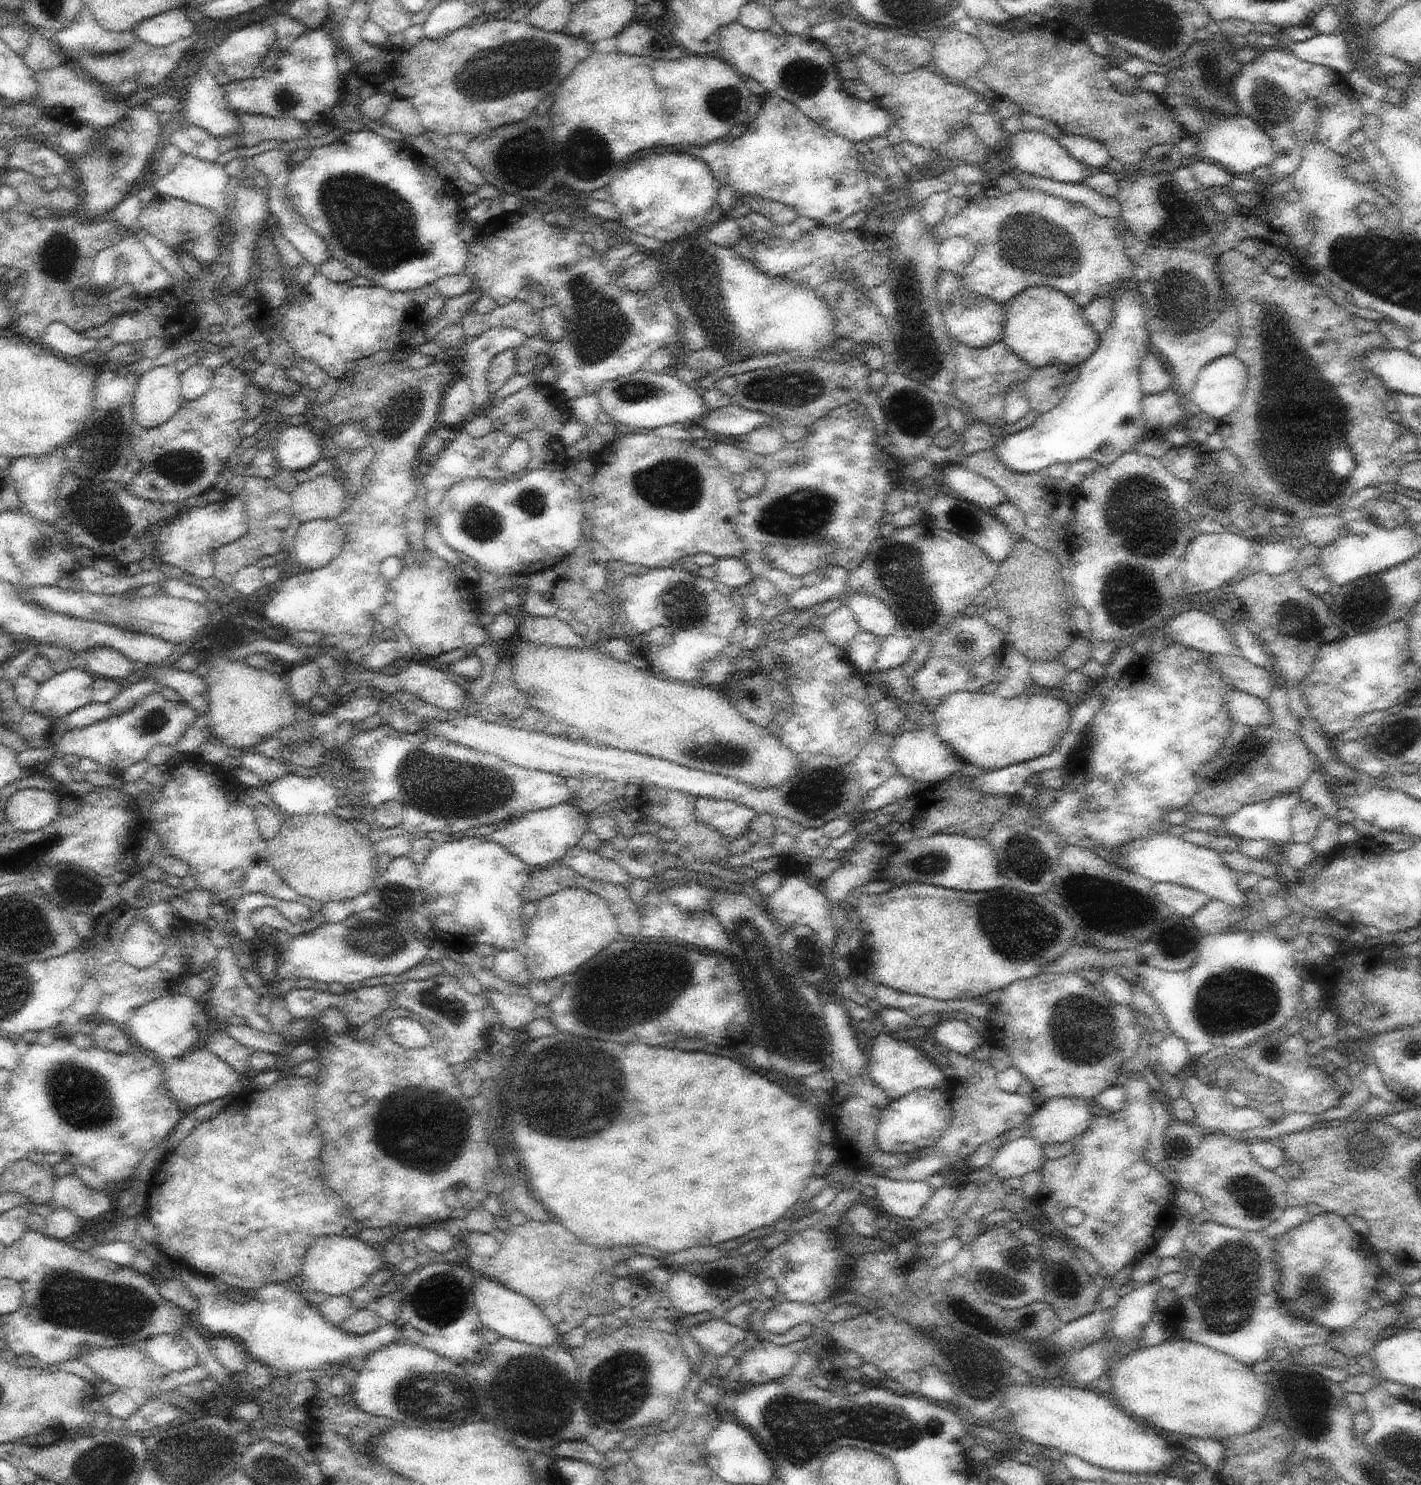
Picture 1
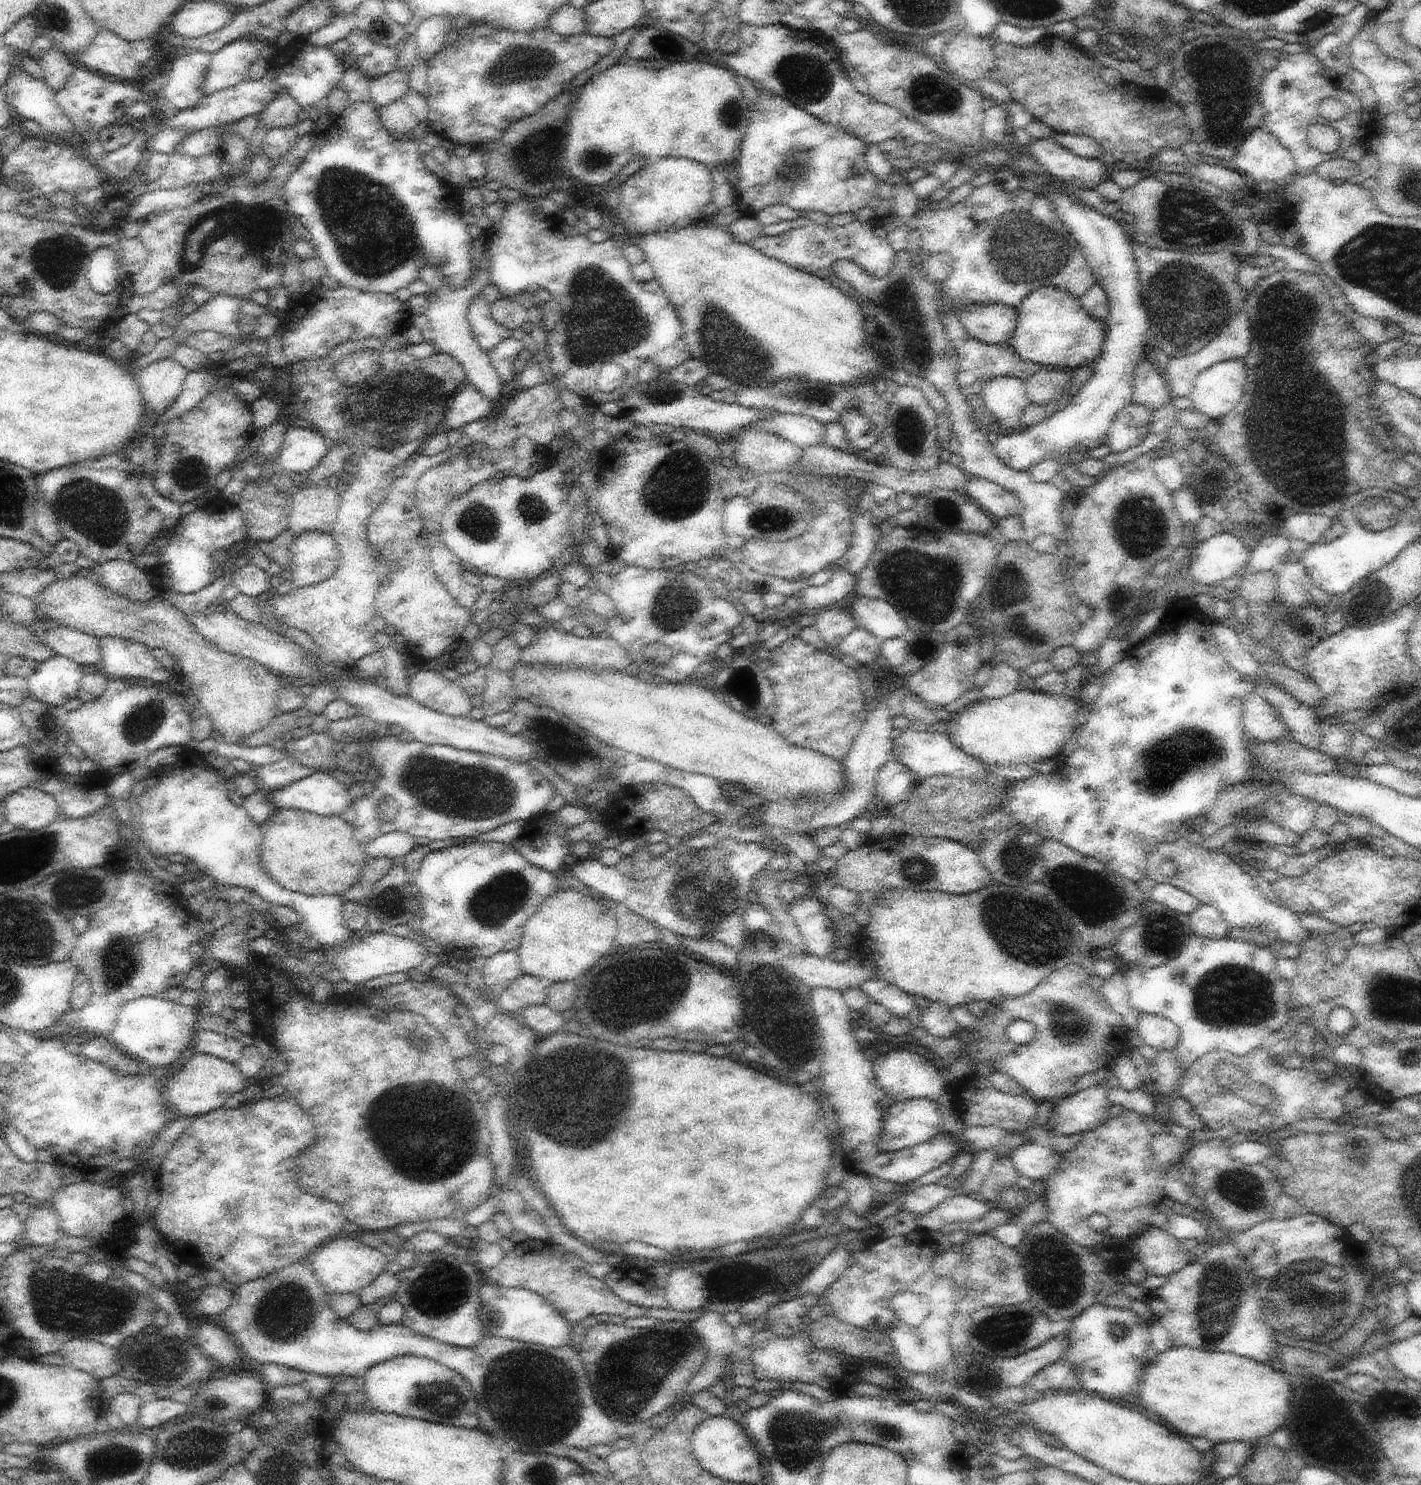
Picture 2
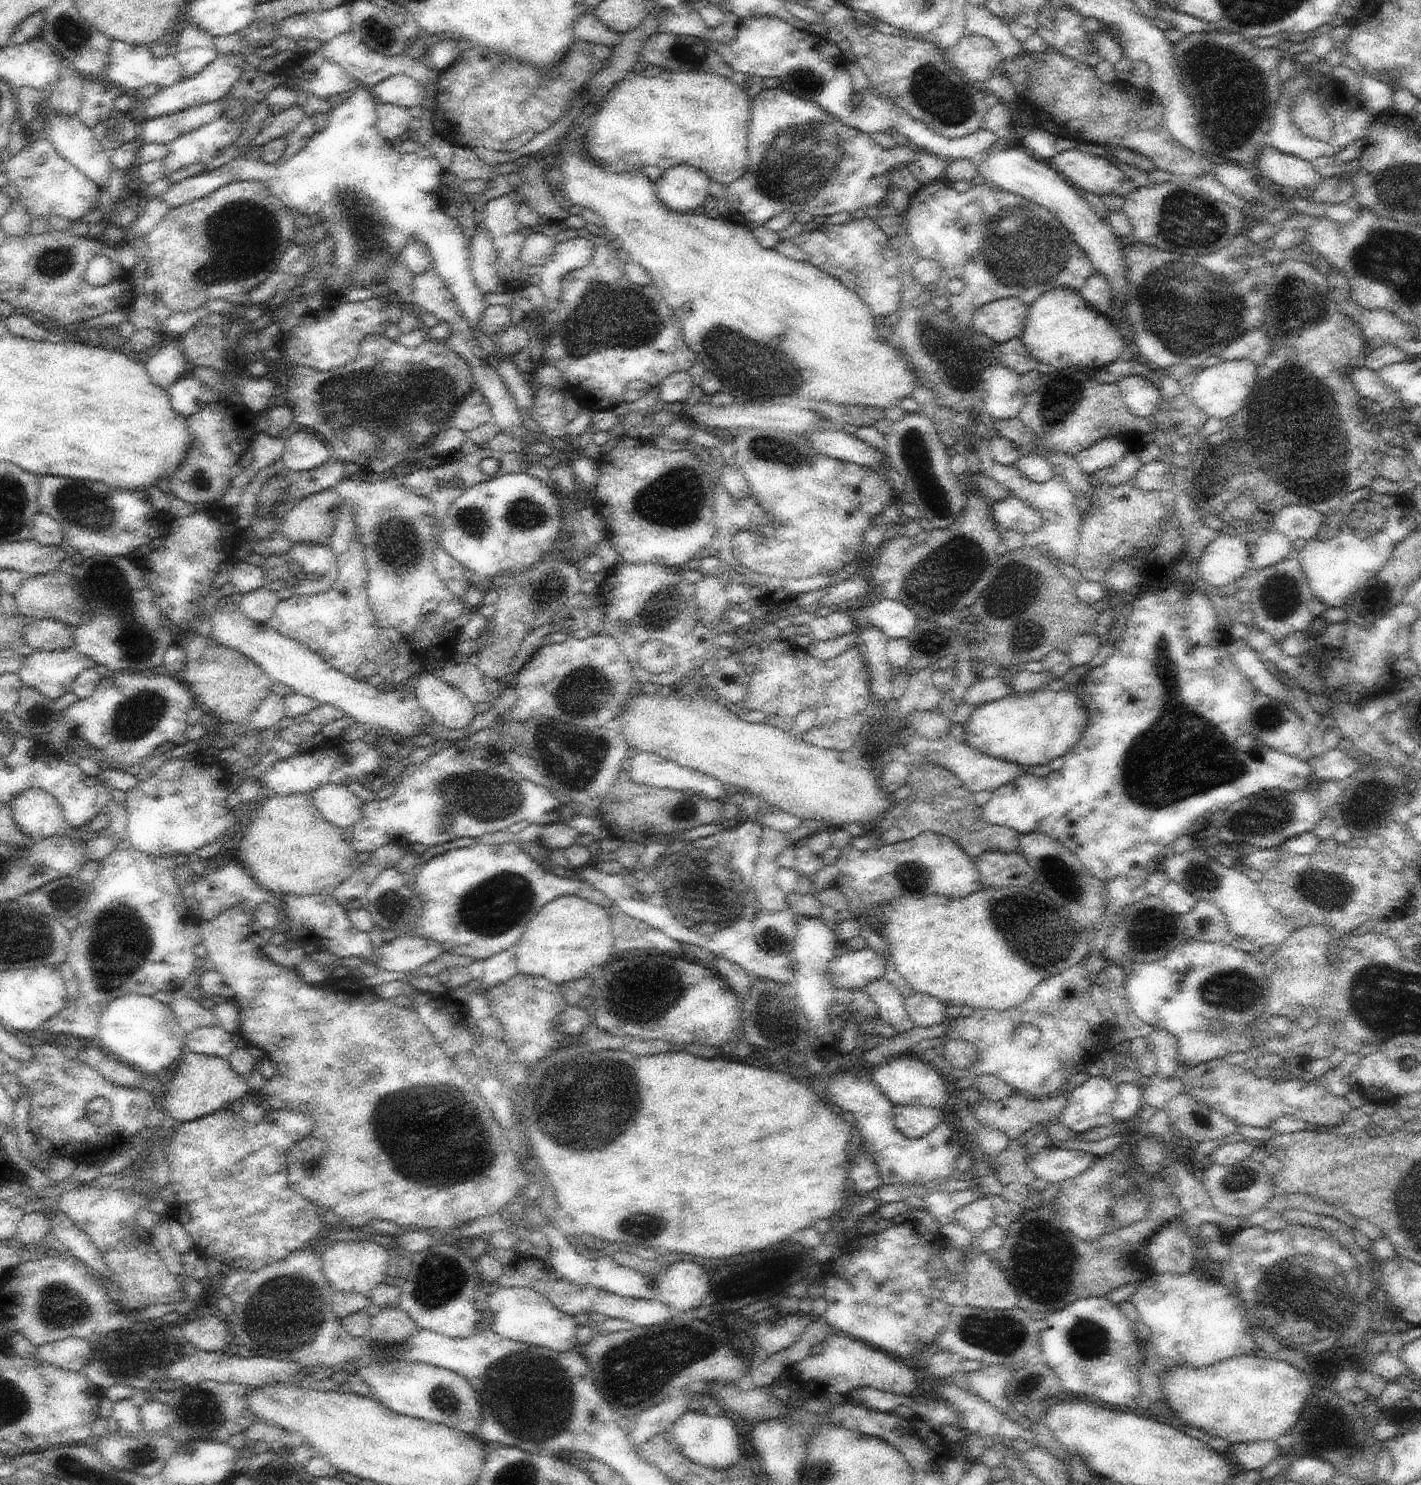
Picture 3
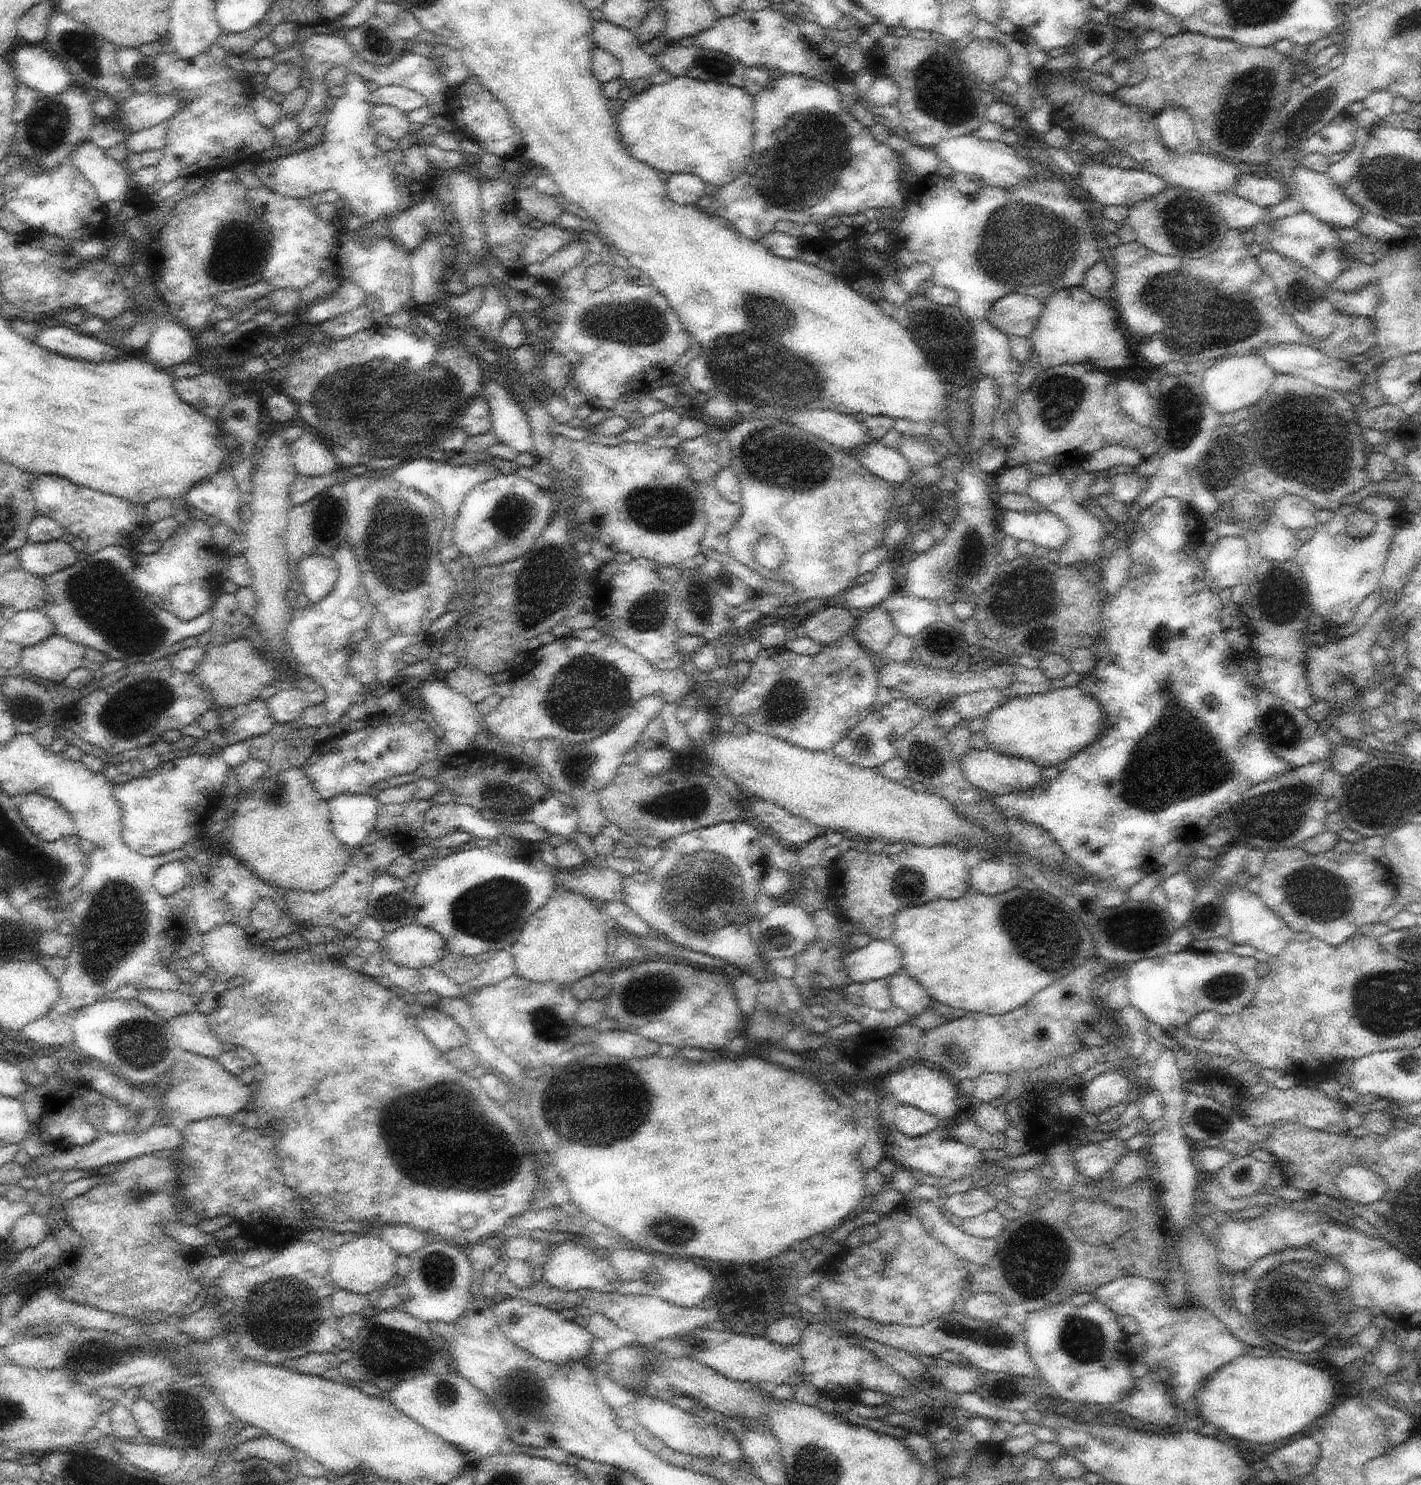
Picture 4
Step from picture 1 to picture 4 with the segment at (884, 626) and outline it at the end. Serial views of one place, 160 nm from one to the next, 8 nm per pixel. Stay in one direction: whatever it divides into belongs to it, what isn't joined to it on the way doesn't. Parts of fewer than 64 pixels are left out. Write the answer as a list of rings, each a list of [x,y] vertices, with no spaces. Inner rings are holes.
[[[896,593],[879,606],[892,616],[897,633],[912,638],[916,637],[920,630],[934,624],[940,618],[936,602],[911,595],[901,596]]]

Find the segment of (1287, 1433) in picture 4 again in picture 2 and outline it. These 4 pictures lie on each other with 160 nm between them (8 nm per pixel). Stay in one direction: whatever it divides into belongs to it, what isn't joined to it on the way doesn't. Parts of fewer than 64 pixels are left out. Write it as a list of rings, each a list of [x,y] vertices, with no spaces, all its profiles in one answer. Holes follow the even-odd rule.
[[[1172,1346],[1156,1355],[1154,1360],[1147,1362],[1136,1394],[1146,1410],[1170,1422],[1173,1430],[1178,1430],[1180,1435],[1186,1438],[1202,1437],[1214,1445],[1226,1441],[1252,1443],[1272,1435],[1284,1422],[1290,1410],[1292,1388],[1282,1372],[1286,1371],[1276,1372],[1268,1363],[1262,1364],[1230,1351],[1207,1351],[1189,1346]]]

